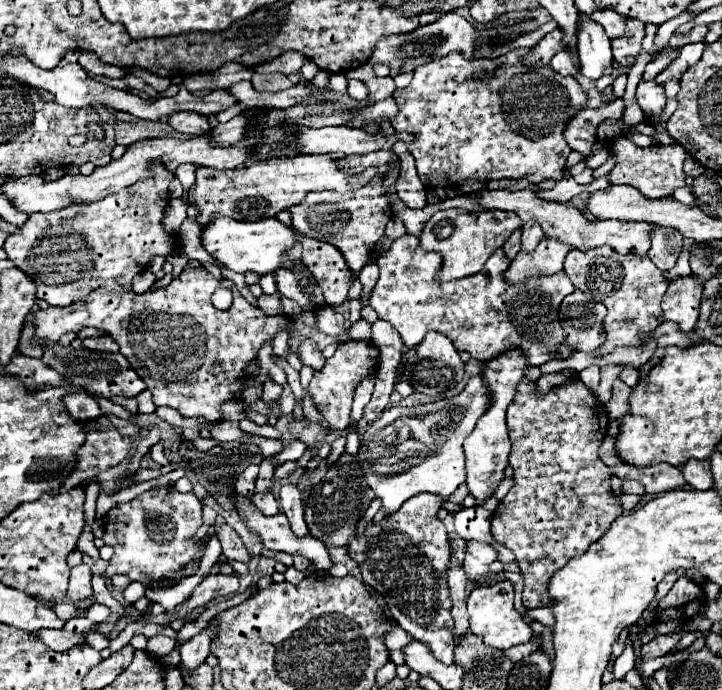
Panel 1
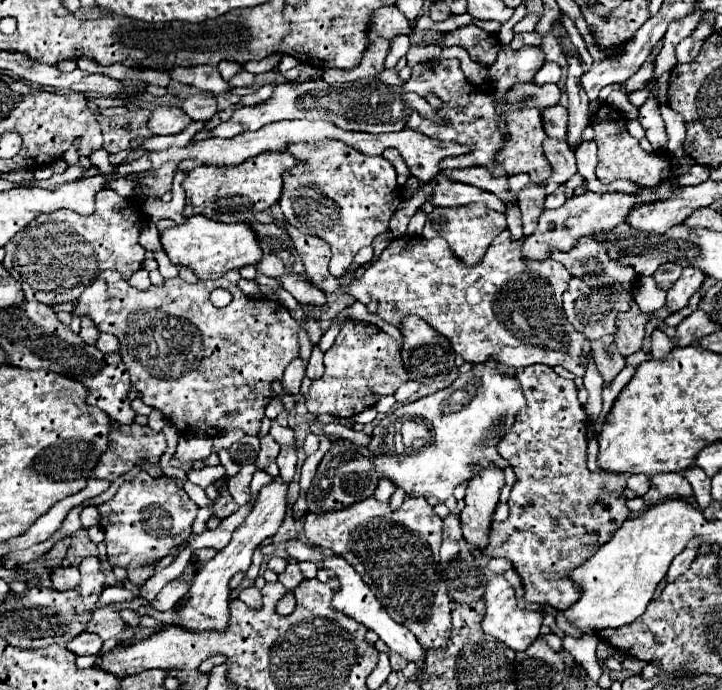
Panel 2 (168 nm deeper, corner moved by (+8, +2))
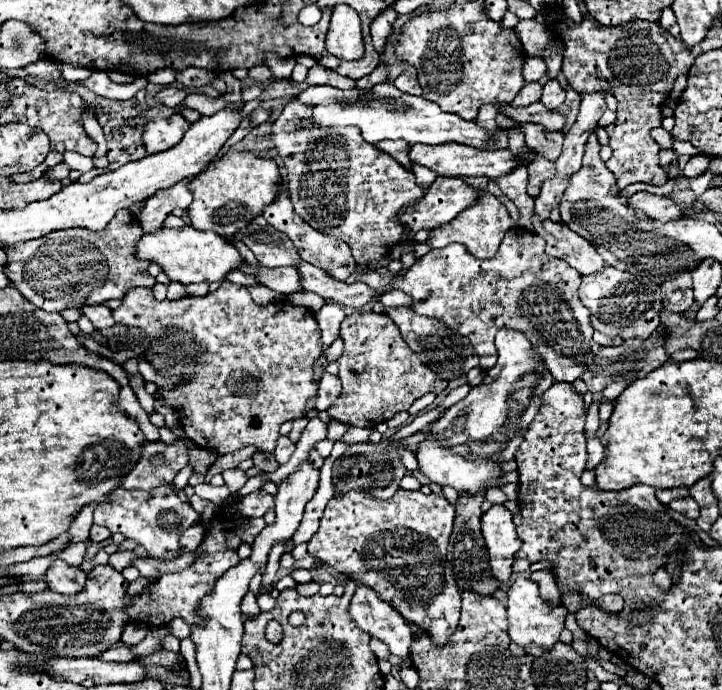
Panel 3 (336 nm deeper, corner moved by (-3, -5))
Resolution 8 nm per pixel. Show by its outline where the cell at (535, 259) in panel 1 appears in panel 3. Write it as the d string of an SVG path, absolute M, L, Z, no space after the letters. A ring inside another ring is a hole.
M649 192L633 194L631 198L627 198L627 206L633 210L641 210L649 218L659 222L669 222L679 218L679 214L683 214L683 208L677 202L669 200L667 196L655 196Z

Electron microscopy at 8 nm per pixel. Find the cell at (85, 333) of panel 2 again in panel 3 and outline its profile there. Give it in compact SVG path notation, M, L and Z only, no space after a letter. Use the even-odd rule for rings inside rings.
M87 306L81 310L97 330L103 330L103 328L111 328L115 322L111 318L111 310L107 306Z

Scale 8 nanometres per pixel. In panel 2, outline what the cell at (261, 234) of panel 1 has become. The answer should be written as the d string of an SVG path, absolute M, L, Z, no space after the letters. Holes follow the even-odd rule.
M192 215L182 225L170 227L160 233L160 243L168 253L170 261L178 267L188 267L196 273L198 279L218 279L230 269L240 269L244 265L256 265L262 257L258 239L246 223L218 223L210 221L204 215Z

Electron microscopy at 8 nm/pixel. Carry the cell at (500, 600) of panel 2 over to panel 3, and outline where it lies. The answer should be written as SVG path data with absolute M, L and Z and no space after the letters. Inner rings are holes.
M517 578L509 592L507 592L509 604L507 604L507 620L509 620L509 638L513 642L517 642L525 654L537 658L543 656L551 650L551 646L559 640L561 630L565 628L565 616L567 616L567 608L557 608L557 606L549 606L543 602L543 598L539 596L537 584L527 580L527 578Z

